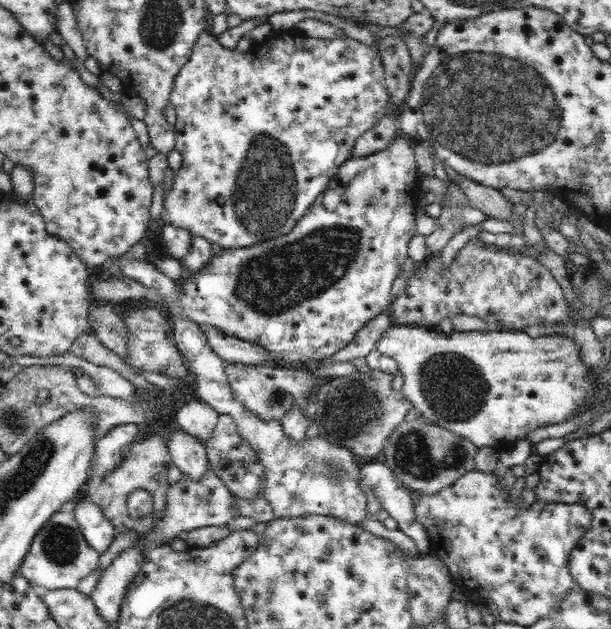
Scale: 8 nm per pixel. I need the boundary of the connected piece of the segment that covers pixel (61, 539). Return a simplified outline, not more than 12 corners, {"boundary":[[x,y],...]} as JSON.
{"boundary":[[74,512],[36,532],[19,571],[40,591],[81,588],[100,555]]}

